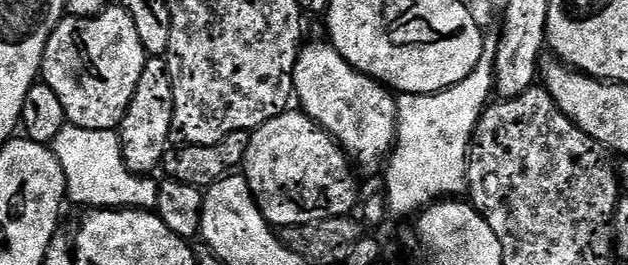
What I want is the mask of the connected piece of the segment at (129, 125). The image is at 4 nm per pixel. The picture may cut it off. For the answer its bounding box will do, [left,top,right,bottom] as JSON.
[119,57,173,175]

